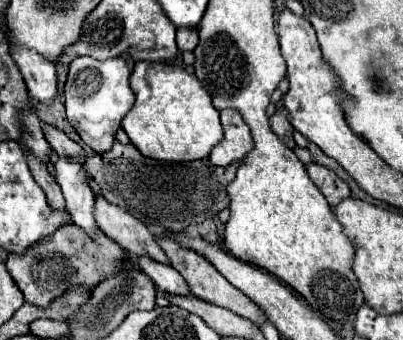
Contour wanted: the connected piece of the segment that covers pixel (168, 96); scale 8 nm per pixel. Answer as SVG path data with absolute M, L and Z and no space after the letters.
M137 62L131 74L131 88L137 96L133 108L123 118L121 128L127 132L133 146L141 150L147 158L161 162L187 162L207 158L213 146L223 138L219 112L211 104L211 96L201 88L197 76L185 72L181 66L169 62Z

